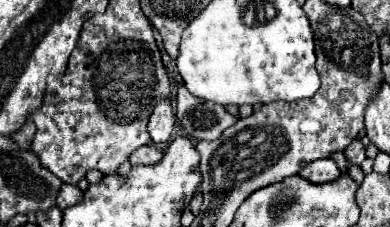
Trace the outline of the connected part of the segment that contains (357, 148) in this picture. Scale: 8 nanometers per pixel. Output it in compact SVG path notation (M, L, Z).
M354 140L354 142L344 150L344 156L346 156L352 164L362 164L362 160L366 158L362 142L360 142L360 140Z

